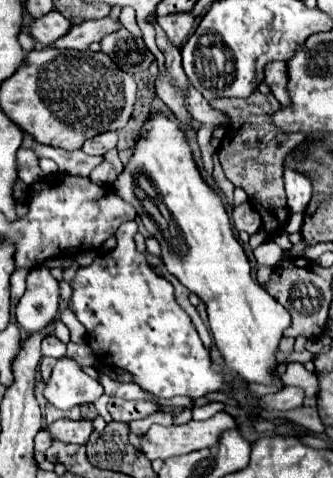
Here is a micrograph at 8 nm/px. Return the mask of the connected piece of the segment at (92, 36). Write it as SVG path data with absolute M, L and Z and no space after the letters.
M110 16L100 20L86 20L80 26L72 26L66 36L56 40L56 48L74 48L74 50L88 50L92 42L100 42L104 36L118 32L122 28L120 20Z

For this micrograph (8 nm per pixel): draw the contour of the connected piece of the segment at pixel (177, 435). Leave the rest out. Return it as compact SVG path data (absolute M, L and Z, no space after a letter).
M218 412L204 422L190 420L188 424L182 426L156 424L142 436L138 450L142 450L142 454L148 460L156 460L156 458L166 460L170 456L182 456L218 444L220 432L228 428L236 428L236 422L226 412Z

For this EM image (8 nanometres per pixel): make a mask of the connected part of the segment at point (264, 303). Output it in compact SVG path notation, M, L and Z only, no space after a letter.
M154 112L146 118L144 126L138 128L138 136L134 138L134 152L122 174L114 182L114 190L136 208L146 230L160 242L162 262L166 270L174 278L178 278L180 284L184 284L190 292L198 294L198 298L206 304L216 348L224 356L228 368L242 376L246 382L282 386L282 382L270 374L270 368L276 364L274 352L278 350L284 328L290 326L290 314L258 282L252 280L248 258L232 232L224 202L220 194L200 176L192 148L188 146L188 140L176 122L160 112Z

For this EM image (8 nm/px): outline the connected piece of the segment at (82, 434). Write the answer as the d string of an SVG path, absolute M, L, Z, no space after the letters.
M56 420L54 424L48 426L48 430L52 432L52 436L56 440L62 440L62 442L68 442L68 444L80 444L84 446L94 430L94 420L78 420L78 422L72 422L72 420Z

